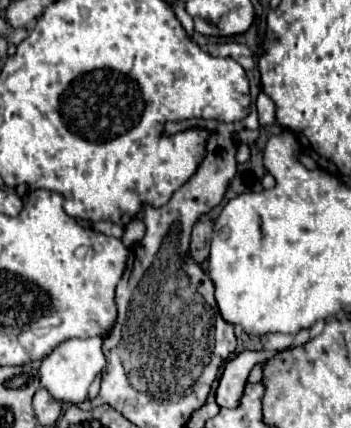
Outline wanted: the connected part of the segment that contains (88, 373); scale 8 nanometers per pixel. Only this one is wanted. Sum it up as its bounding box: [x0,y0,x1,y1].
[40,338,106,404]

